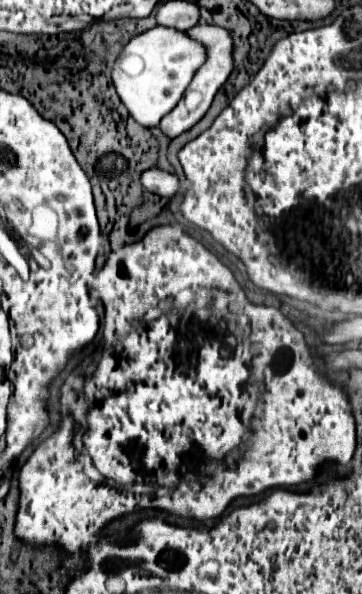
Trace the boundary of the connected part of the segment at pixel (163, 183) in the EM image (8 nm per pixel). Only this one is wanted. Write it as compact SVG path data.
M150 168L150 170L142 172L140 180L142 180L144 190L158 194L162 198L168 198L168 200L180 192L180 180L174 174L164 172L160 168Z

